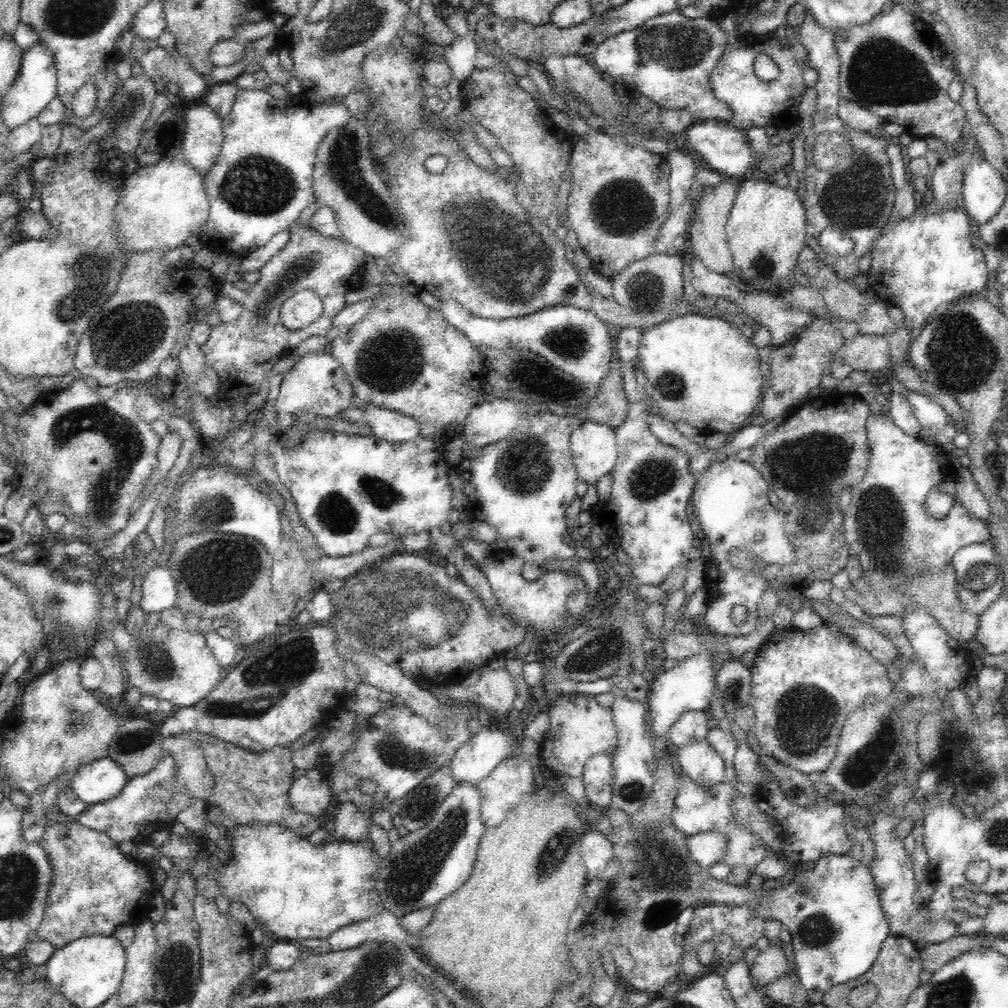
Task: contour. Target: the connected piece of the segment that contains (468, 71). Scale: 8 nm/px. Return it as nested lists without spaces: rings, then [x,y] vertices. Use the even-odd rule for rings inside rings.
[[[467,35],[465,38],[457,38],[453,44],[448,44],[444,50],[445,60],[452,69],[452,75],[458,80],[461,86],[468,81],[468,78],[476,70],[474,62],[479,47],[472,36]]]

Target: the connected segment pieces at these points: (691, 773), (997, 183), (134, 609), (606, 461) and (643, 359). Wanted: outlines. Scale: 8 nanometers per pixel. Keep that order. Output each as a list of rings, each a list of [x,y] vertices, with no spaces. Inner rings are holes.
[[[706,739],[679,748],[676,758],[686,776],[706,789],[716,788],[726,780],[723,758]]]
[[[972,156],[966,165],[960,205],[973,226],[988,222],[1004,204],[1007,197],[1006,179],[984,158]]]
[[[138,604],[129,608],[124,621],[132,646],[124,653],[127,685],[138,688],[142,695],[168,700],[180,709],[194,706],[222,680],[222,667],[206,643],[206,635],[198,632],[169,631],[166,640],[156,640],[154,629],[146,624],[148,613]]]
[[[583,420],[571,434],[570,448],[578,480],[596,485],[614,468],[618,456],[615,428]]]
[[[688,312],[655,324],[642,333],[639,341],[636,360],[646,377],[645,392],[654,399],[659,414],[666,420],[686,422],[698,428],[705,437],[716,432],[727,433],[731,437],[752,419],[752,412],[761,402],[766,385],[760,371],[760,359],[764,354],[726,317]]]

